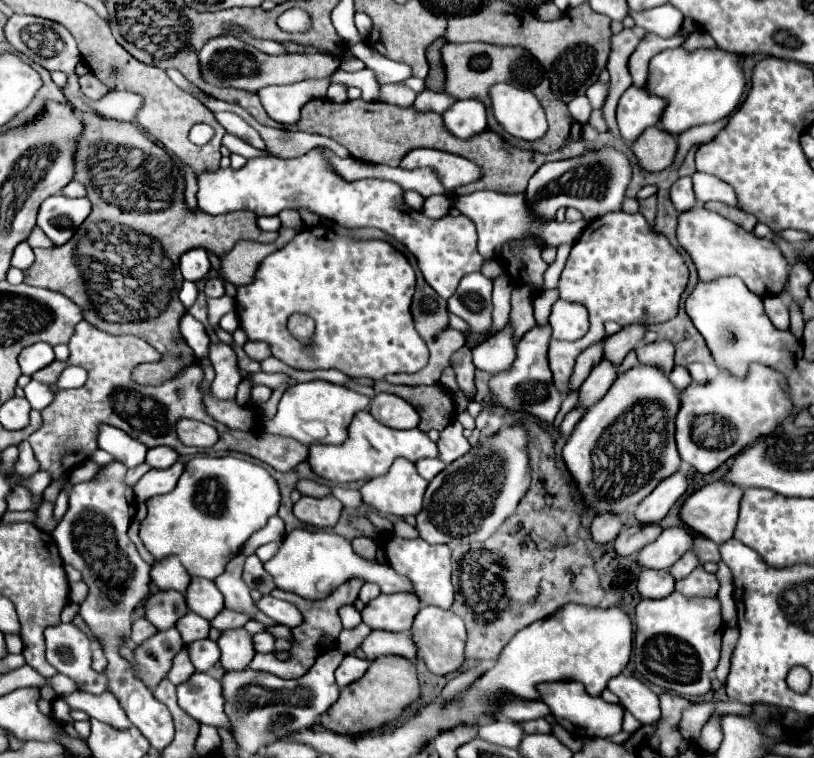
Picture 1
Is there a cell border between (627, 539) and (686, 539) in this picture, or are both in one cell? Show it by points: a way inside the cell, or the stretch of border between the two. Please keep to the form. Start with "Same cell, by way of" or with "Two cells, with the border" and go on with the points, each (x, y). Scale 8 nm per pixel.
Two cells, with the border (635, 555), (642, 551), (642, 548), (645, 548), (650, 542), (654, 542), (663, 530)

